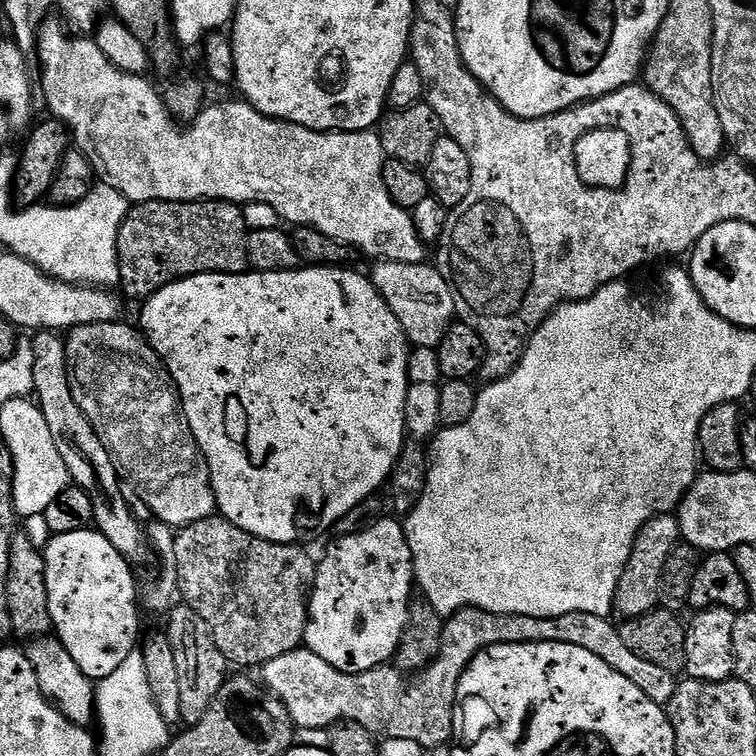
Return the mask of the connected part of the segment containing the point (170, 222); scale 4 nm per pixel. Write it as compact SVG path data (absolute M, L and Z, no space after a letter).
M155 200L129 207L128 217L122 222L116 243L120 267L119 287L124 288L125 297L128 295L147 298L174 282L198 274L238 274L249 271L246 254L248 233L243 207L229 204L226 200Z

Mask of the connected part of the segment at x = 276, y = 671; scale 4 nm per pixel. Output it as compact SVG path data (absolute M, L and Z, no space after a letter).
M463 608L456 615L447 617L440 655L415 677L416 684L411 684L407 675L392 666L359 672L353 676L349 672L334 670L330 662L322 662L322 658L318 658L318 654L311 652L307 646L298 647L290 654L282 654L282 658L274 658L263 665L262 684L288 708L297 729L328 730L345 720L353 720L377 737L390 740L410 738L410 742L418 742L418 746L432 750L439 744L447 745L452 739L458 682L482 649L495 644L562 642L566 646L582 646L582 650L587 650L589 654L598 654L606 666L630 678L630 682L634 682L634 686L638 686L642 694L650 698L650 702L667 706L676 693L677 677L662 670L662 666L654 666L654 662L646 662L646 658L638 658L638 654L634 654L634 650L622 642L619 627L615 623L612 625L612 622L609 617L598 614L566 614L551 620Z

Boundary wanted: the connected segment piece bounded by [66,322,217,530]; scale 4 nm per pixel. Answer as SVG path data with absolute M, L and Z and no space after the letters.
M124 323L78 326L67 333L66 358L74 402L82 406L82 414L90 418L98 438L102 438L102 446L106 446L116 464L116 475L127 487L128 484L132 487L133 494L156 515L153 517L159 523L179 530L187 524L202 522L217 511L210 470L190 426L184 421L180 394L163 360L149 346L139 327L131 328Z

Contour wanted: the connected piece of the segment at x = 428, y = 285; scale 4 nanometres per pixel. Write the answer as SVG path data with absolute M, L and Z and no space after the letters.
M381 260L375 266L377 268L370 272L372 284L378 294L386 298L386 306L394 310L394 318L402 322L402 330L409 345L417 348L439 348L456 316L454 294L446 278L442 278L440 269L428 262L407 264L393 260Z

